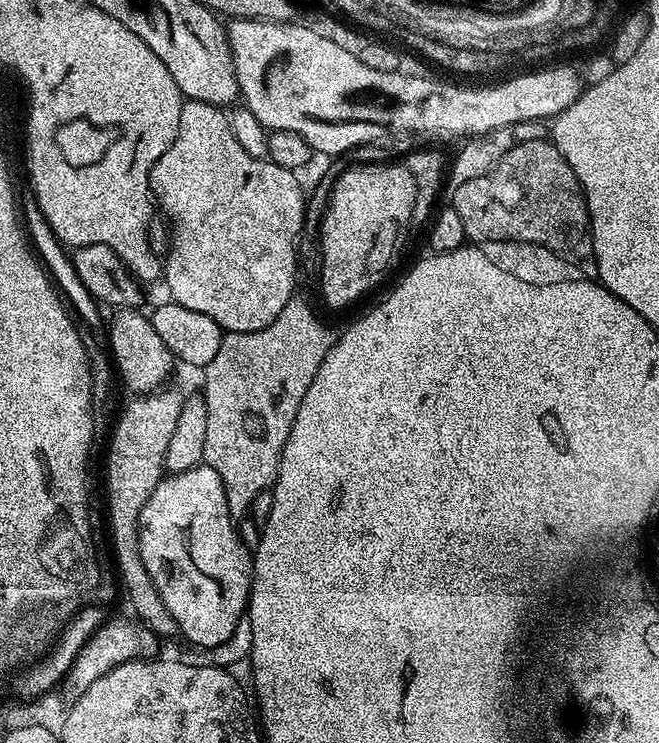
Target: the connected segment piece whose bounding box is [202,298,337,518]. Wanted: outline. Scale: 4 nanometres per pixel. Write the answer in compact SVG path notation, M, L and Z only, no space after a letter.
M293 298L286 302L286 306L282 306L282 314L278 314L270 326L262 326L262 330L253 332L225 334L222 346L218 346L218 354L214 354L212 361L202 370L202 395L206 404L203 463L218 470L218 478L222 478L224 483L233 517L243 517L247 513L244 511L275 484L280 469L280 455L286 446L286 438L290 438L298 406L302 406L302 398L306 398L306 390L310 390L310 382L314 382L314 374L318 374L318 366L322 366L336 338L337 333L331 332L316 317L315 310L306 301Z

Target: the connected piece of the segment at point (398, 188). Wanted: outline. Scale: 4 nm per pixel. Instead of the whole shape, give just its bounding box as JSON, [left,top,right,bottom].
[318,163,415,308]

